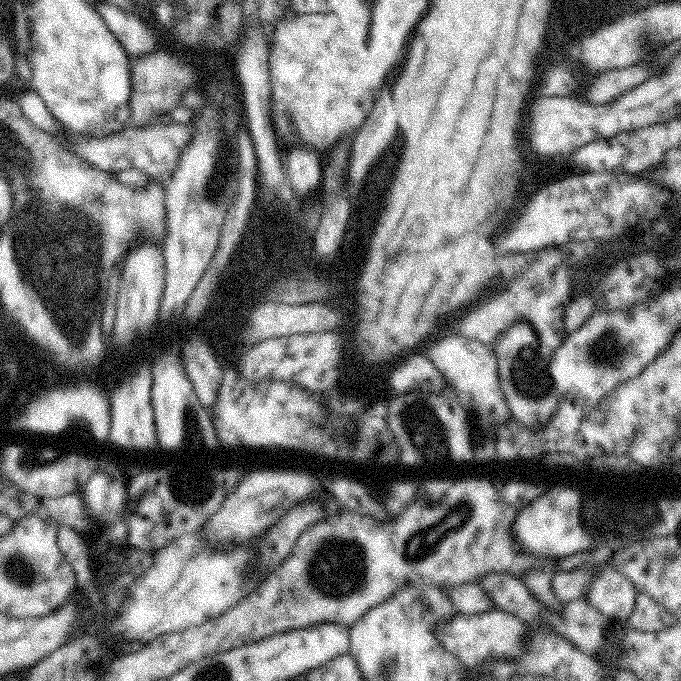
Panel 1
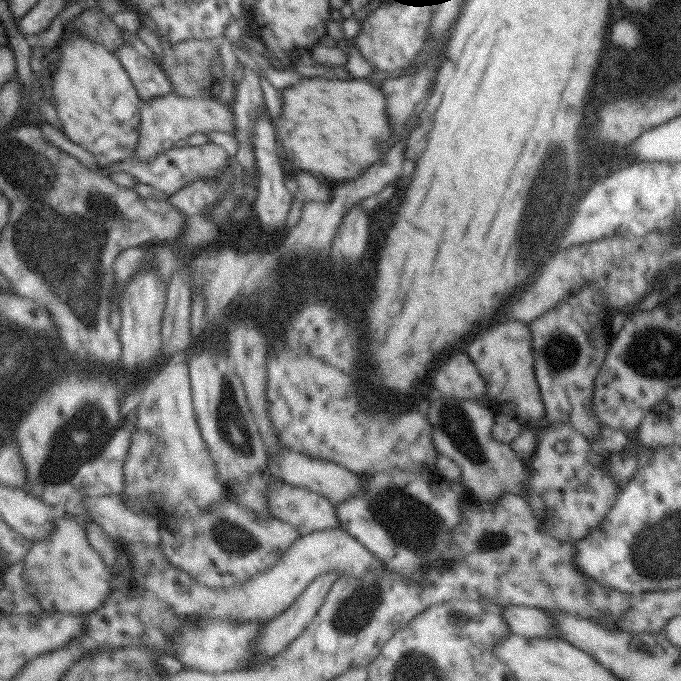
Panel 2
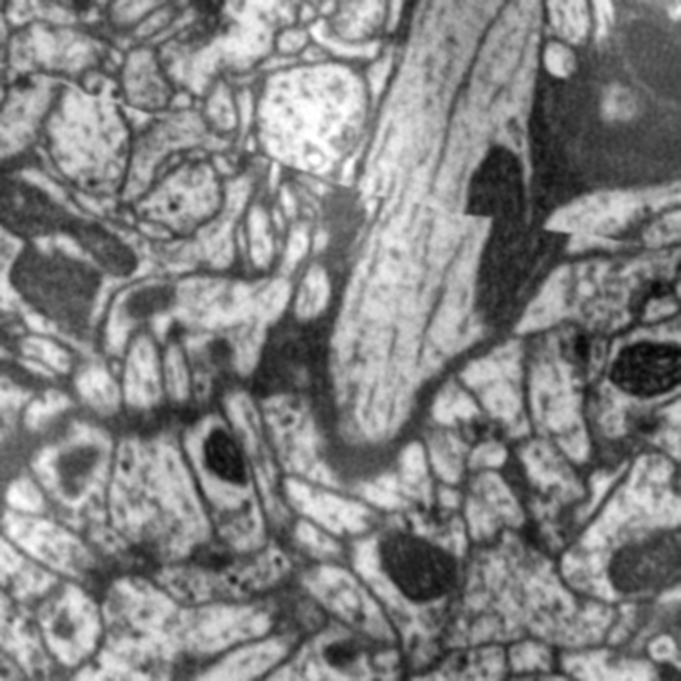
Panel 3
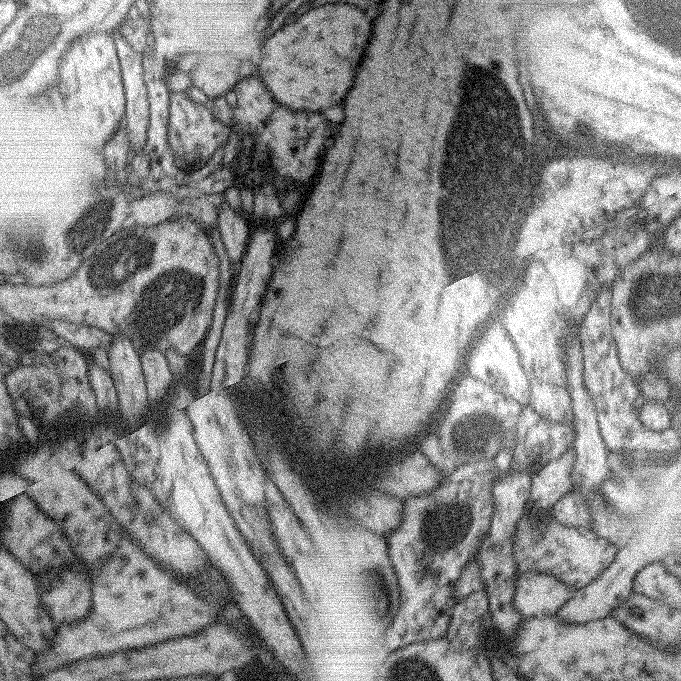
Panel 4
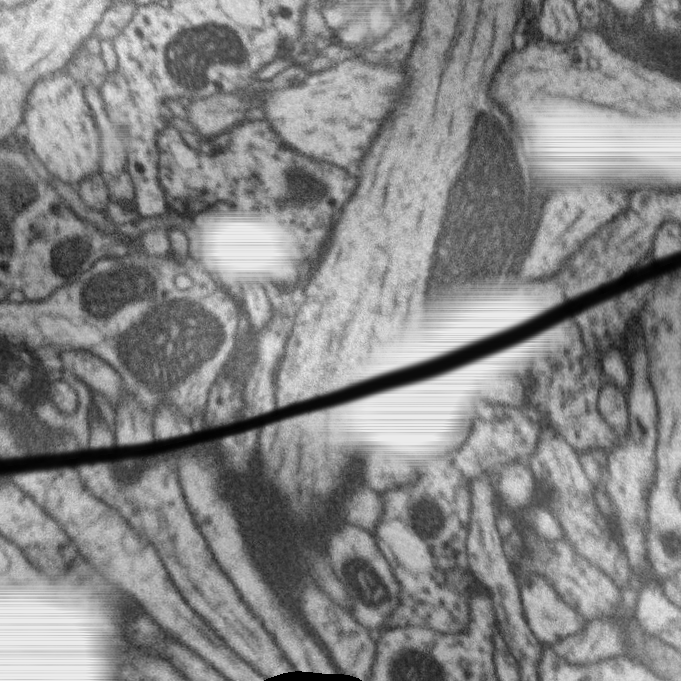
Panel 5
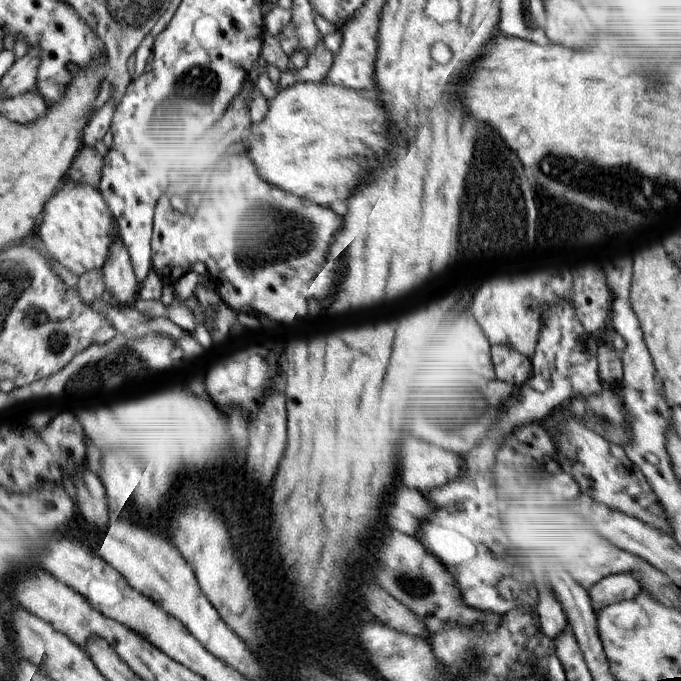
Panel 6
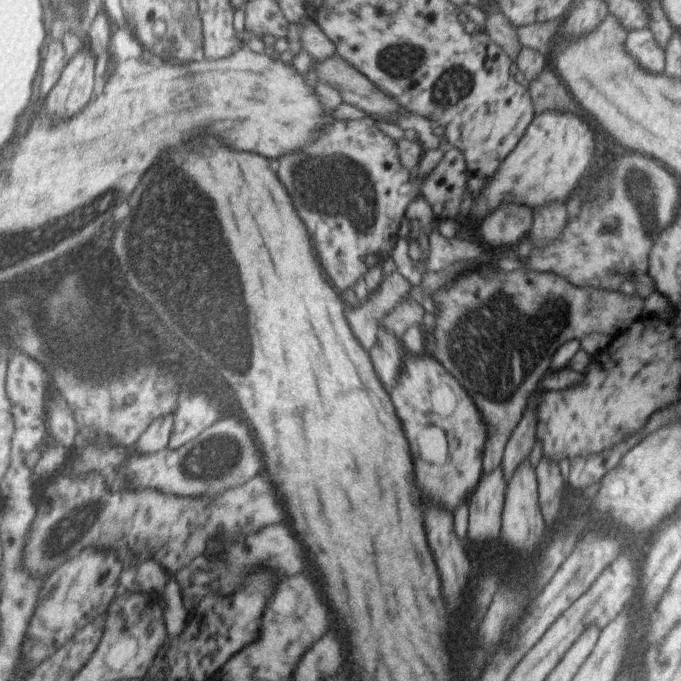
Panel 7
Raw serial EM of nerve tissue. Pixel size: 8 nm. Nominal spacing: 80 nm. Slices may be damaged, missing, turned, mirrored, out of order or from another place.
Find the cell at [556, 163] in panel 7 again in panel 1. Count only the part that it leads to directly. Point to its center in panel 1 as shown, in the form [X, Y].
[84, 78]

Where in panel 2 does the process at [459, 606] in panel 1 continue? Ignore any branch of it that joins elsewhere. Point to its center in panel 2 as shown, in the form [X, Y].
[524, 621]

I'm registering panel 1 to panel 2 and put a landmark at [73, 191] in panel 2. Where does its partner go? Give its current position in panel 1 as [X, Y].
[68, 184]

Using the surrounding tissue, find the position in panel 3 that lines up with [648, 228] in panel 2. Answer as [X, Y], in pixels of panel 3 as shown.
[630, 255]

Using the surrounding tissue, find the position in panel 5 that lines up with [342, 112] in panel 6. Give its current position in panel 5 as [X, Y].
[388, 83]

